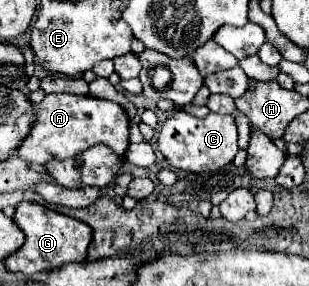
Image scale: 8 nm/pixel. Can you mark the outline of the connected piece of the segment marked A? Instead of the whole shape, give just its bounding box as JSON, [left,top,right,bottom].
[18,93,128,163]

